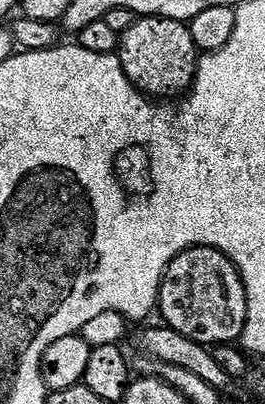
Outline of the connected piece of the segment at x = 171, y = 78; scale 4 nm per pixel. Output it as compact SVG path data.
M144 16L120 35L117 55L125 78L135 89L148 98L167 102L190 92L201 53L184 21Z

